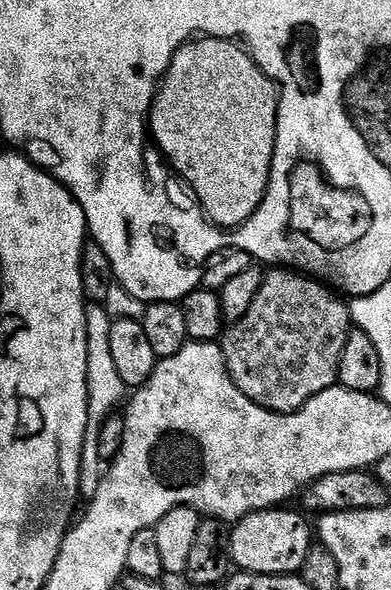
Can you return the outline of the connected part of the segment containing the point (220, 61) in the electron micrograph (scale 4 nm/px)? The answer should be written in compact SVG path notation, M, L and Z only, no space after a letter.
M195 37L189 43L185 43L172 57L170 68L163 75L158 90L154 93L154 101L150 104L148 116L148 131L152 136L152 143L166 154L165 162L169 164L173 172L183 179L198 198L197 206L203 215L216 227L223 229L237 229L246 223L256 213L256 209L264 201L266 190L270 184L270 170L274 160L276 149L276 133L278 132L278 101L280 88L273 83L268 76L258 68L257 61L250 55L245 46L229 39L216 39L213 37Z

